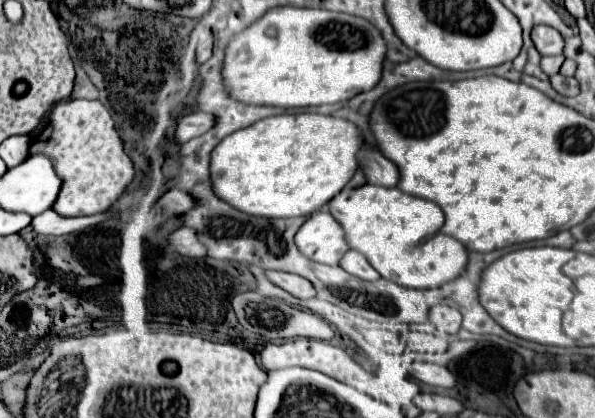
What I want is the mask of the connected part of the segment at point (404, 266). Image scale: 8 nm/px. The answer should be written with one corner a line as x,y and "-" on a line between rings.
369,183
359,189
345,187
329,201
329,213
345,231
349,249
363,253
383,279
403,287
439,287
459,277
467,265
467,247
441,231
445,221
441,207
433,201
407,195
397,187
389,189

